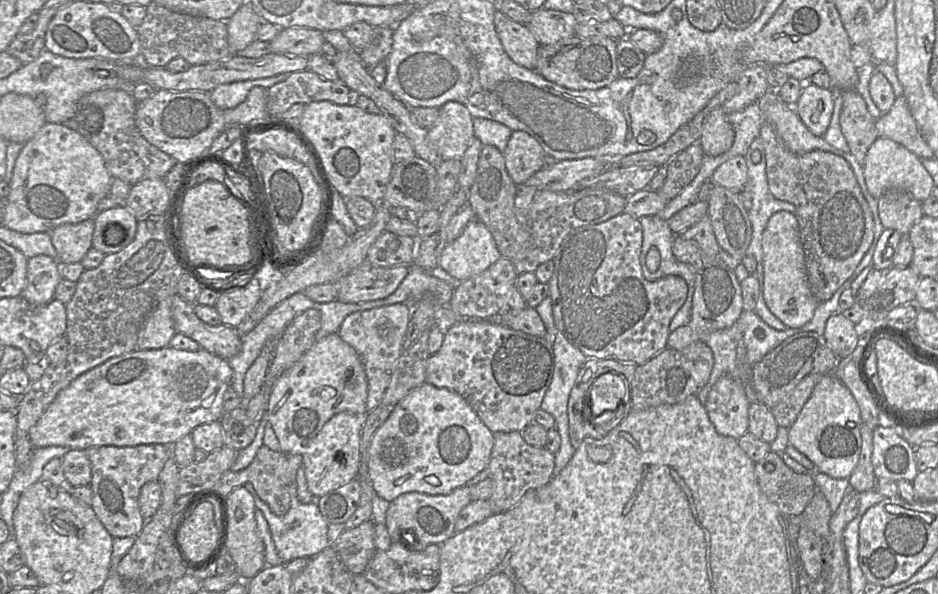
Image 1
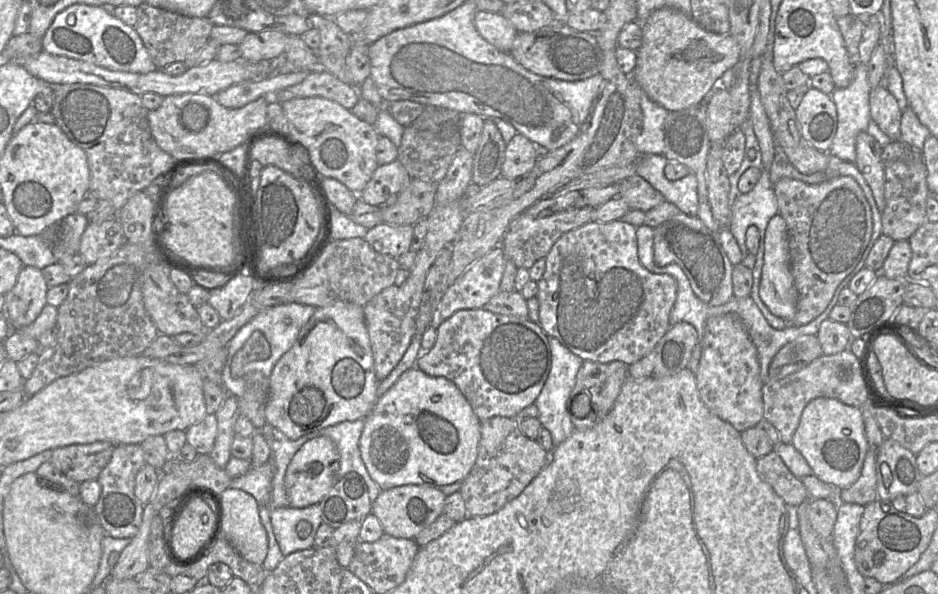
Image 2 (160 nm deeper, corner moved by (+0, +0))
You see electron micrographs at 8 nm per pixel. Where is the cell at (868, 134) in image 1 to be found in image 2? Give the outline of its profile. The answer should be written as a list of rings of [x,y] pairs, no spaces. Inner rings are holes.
[[[863,131],[856,138],[855,149],[854,164],[870,187],[878,210],[882,212],[885,208],[882,146],[867,131]]]

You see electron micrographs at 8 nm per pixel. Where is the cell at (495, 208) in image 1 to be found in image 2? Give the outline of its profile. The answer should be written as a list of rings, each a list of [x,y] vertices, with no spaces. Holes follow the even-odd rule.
[[[485,119],[476,152],[473,154],[472,183],[483,187],[501,177],[506,143],[492,119]]]

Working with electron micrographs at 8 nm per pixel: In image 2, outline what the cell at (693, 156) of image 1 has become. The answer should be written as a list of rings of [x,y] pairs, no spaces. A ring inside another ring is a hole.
[[[638,175],[620,182],[620,194],[630,210],[648,211],[665,201],[664,196]]]

